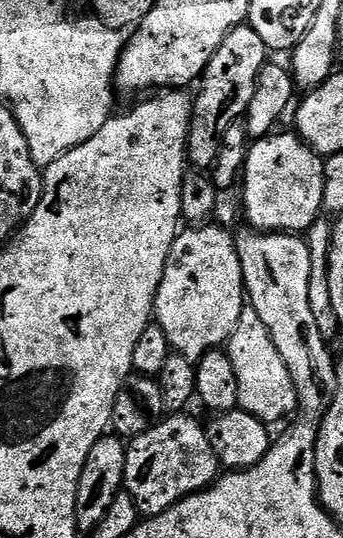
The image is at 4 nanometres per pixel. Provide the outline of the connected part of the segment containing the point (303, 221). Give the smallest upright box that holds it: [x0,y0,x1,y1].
[242,130,325,234]

